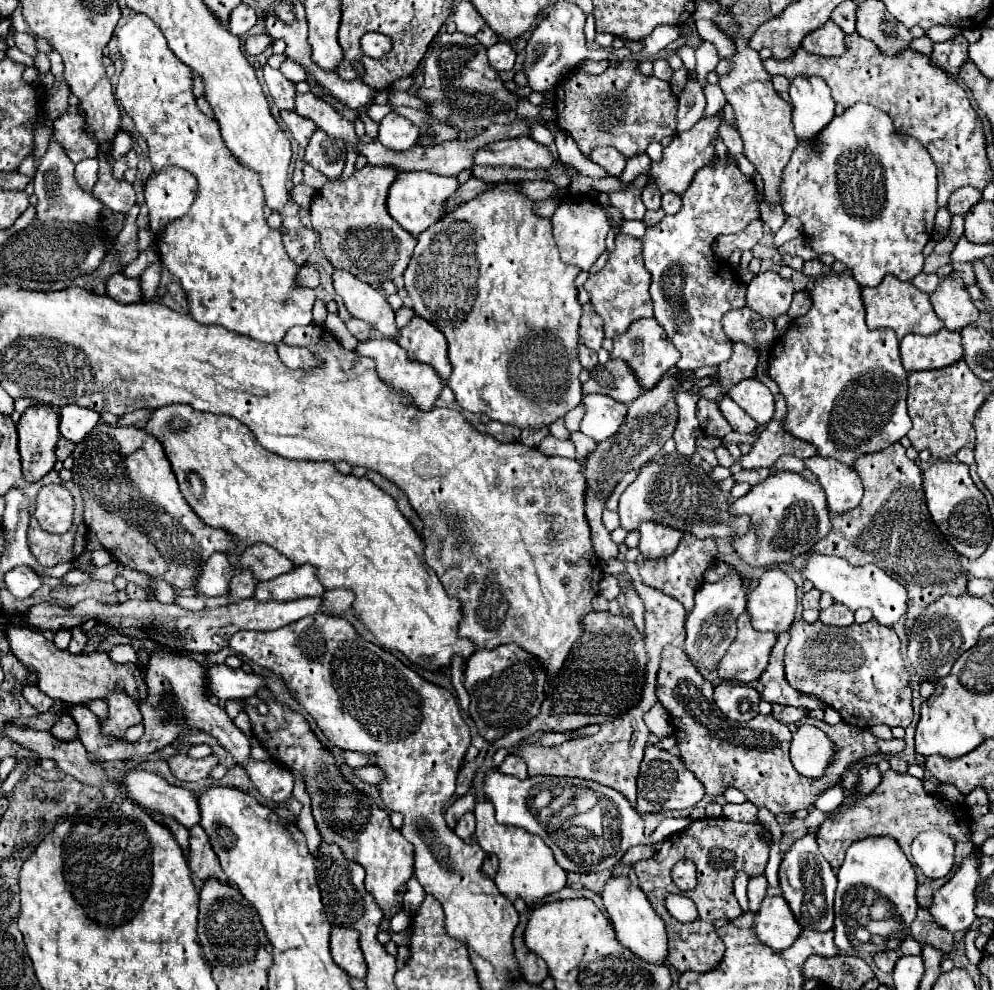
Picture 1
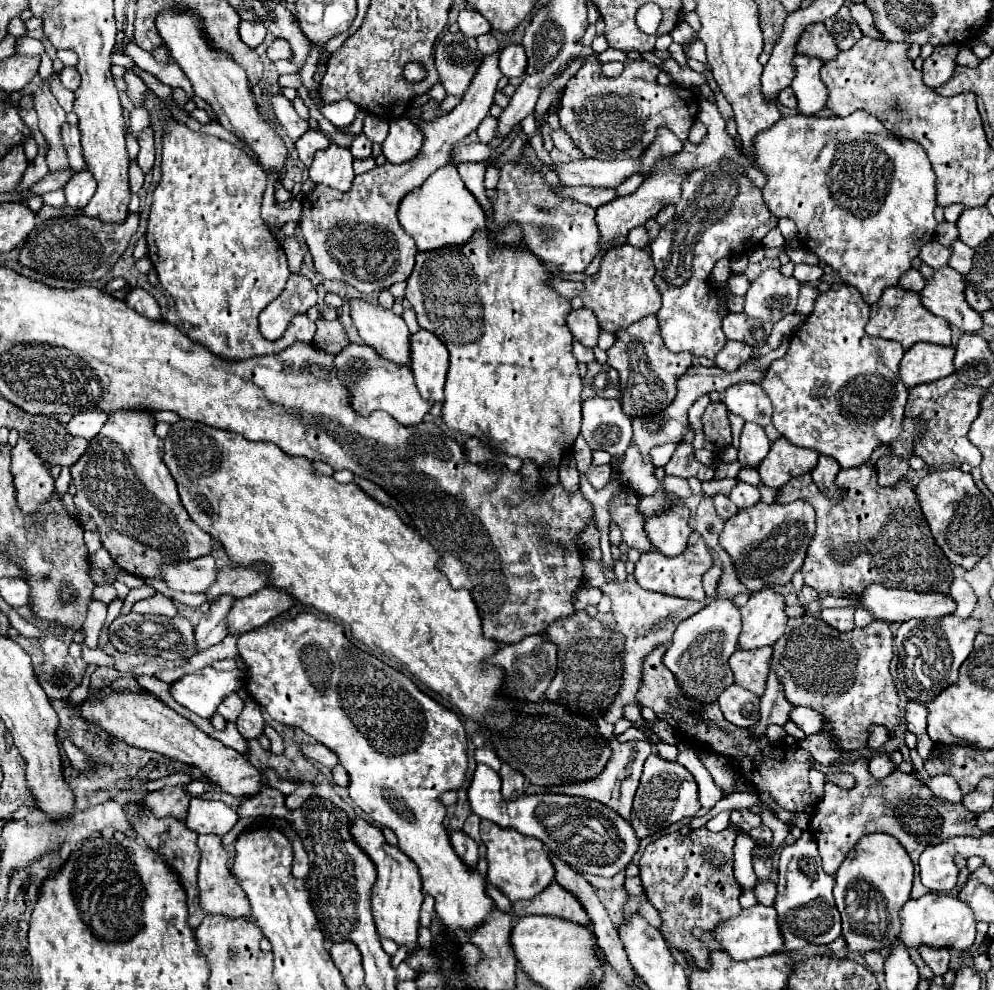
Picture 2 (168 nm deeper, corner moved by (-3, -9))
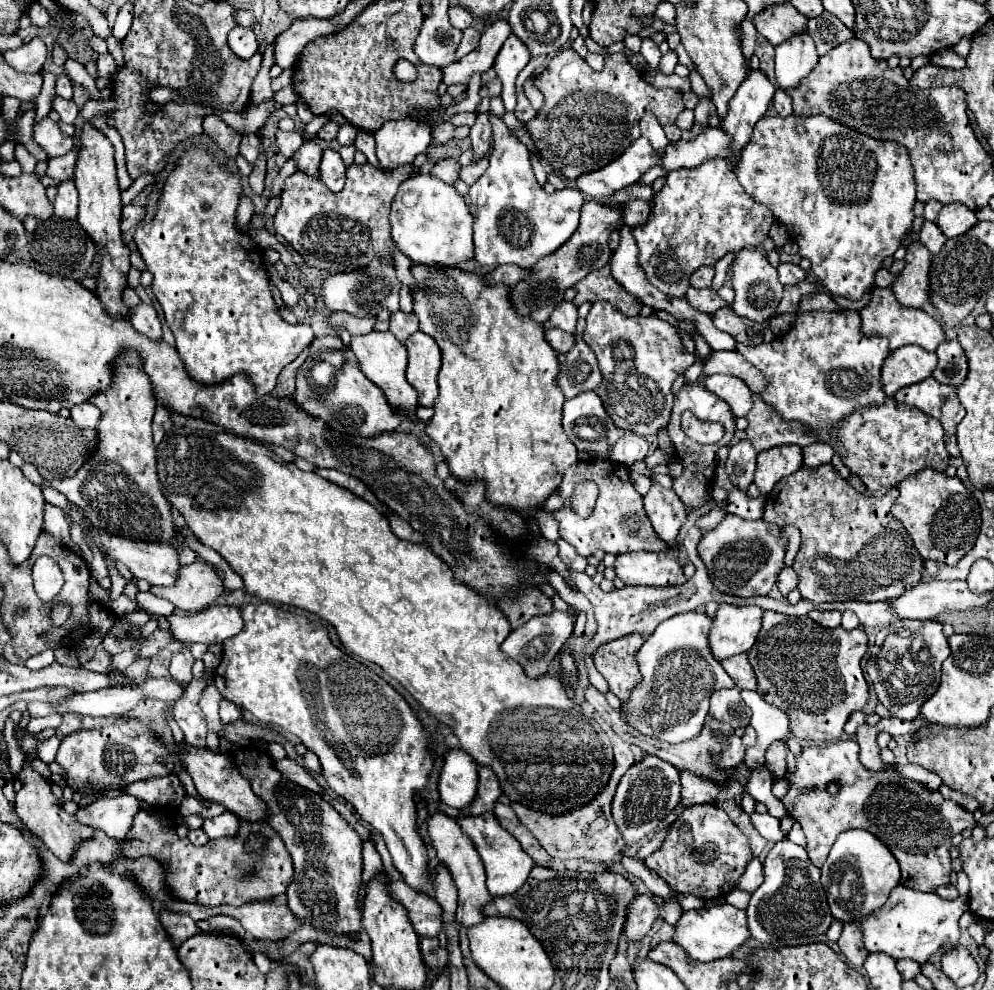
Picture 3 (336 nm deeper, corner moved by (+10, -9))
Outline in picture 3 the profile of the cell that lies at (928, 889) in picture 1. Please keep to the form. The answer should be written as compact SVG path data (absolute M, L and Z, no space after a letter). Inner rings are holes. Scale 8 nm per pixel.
M854 739L828 743L822 747L806 747L796 761L796 775L786 773L790 791L782 803L802 825L808 841L806 851L816 867L822 867L832 843L842 831L866 829L876 835L898 859L902 869L900 885L918 891L934 891L948 883L948 875L952 871L952 837L976 825L972 813L952 801L946 801L938 791L930 791L922 783L900 777L892 769L864 769L858 761L858 743ZM830 781L838 781L842 785L838 795L826 793L826 785Z

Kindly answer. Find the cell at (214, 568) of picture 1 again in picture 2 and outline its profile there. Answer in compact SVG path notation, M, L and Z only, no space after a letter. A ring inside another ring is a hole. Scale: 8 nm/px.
M211 555L159 569L159 575L163 575L167 587L183 593L205 593L207 587L215 581L215 573L215 559Z

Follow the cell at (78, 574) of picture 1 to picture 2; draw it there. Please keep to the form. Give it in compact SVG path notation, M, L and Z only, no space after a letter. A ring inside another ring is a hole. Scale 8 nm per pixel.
M113 585L108 586L96 586L93 590L93 598L96 600L102 601L106 604L109 604L117 598L117 592Z

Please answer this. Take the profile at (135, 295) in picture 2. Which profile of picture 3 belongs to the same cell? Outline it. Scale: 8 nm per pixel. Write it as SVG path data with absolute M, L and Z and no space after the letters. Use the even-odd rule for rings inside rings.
M138 303L136 307L130 307L130 317L128 321L136 327L136 331L144 333L150 339L160 339L162 337L162 327L158 321L158 315L152 305L148 303Z

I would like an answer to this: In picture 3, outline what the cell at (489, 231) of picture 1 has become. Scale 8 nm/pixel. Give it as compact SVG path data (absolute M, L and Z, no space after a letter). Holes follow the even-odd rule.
M412 265L410 271L414 277L414 315L420 321L420 331L430 335L442 351L440 395L426 433L442 449L454 477L462 481L482 479L486 481L490 503L534 513L560 487L564 471L578 461L578 451L562 429L562 405L566 399L556 383L560 363L558 353L544 337L546 327L514 309L510 301L512 289L504 283L488 283L484 275L458 267Z

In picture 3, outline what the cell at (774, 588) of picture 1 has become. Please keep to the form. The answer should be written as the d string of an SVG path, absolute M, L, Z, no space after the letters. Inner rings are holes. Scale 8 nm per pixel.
M720 605L710 631L712 655L722 661L750 651L762 629L764 611L754 605Z

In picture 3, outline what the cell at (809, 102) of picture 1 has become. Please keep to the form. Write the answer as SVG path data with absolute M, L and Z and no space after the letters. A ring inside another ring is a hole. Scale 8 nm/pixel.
M794 35L776 47L776 83L780 89L796 89L818 63L818 53L810 35Z

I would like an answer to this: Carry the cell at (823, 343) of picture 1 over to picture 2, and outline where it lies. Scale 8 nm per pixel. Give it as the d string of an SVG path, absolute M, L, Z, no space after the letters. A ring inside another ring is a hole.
M843 283L833 285L827 293L819 295L809 319L793 331L787 353L771 363L761 381L763 391L773 403L775 429L799 447L809 447L837 459L841 469L861 467L881 443L889 443L899 435L907 401L907 387L899 379L903 347L895 341L869 337L865 333L867 319L869 305L859 291Z

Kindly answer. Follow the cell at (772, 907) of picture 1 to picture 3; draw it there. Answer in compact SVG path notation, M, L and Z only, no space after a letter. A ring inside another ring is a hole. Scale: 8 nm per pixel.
M714 905L710 909L696 909L682 913L682 917L676 923L674 931L674 943L684 947L684 951L698 961L716 961L730 957L742 943L750 939L750 929L748 929L748 917L746 911L734 907L734 905Z

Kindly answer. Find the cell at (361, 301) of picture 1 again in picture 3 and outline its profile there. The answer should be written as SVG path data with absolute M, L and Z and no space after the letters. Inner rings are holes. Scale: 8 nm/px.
M374 329L366 335L352 335L350 347L360 361L360 367L364 371L364 375L370 381L374 381L386 393L388 403L394 409L408 409L410 415L414 415L414 411L418 407L418 395L406 381L406 347L404 347L404 343L400 343L390 331L380 333L380 331Z

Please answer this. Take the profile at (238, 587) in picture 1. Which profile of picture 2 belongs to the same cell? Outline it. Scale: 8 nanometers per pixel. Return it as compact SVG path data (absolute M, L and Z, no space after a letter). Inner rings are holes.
M223 595L217 601L209 603L207 617L203 613L201 621L195 625L195 647L197 651L209 649L217 645L225 635L227 635L227 611L233 605L231 595Z

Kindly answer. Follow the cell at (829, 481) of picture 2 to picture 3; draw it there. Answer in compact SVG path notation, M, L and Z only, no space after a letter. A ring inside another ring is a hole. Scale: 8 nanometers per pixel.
M812 443L812 445L804 447L802 451L804 451L804 465L808 469L816 469L824 463L830 463L834 457L832 447L826 447L824 443Z

